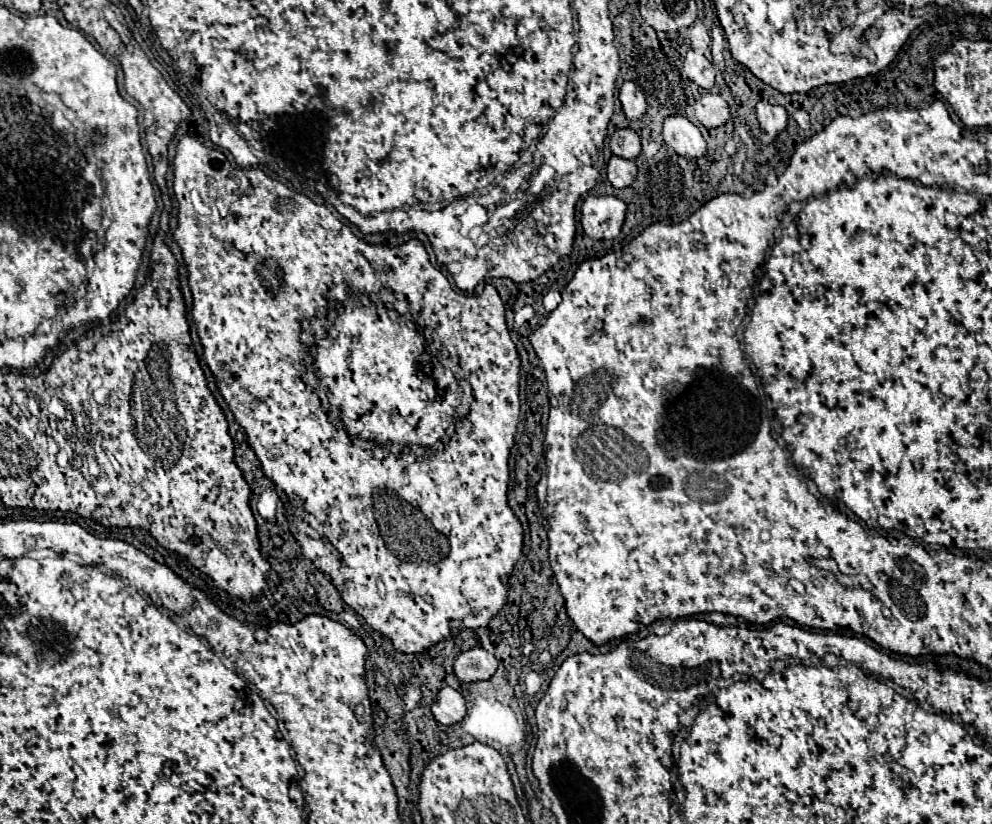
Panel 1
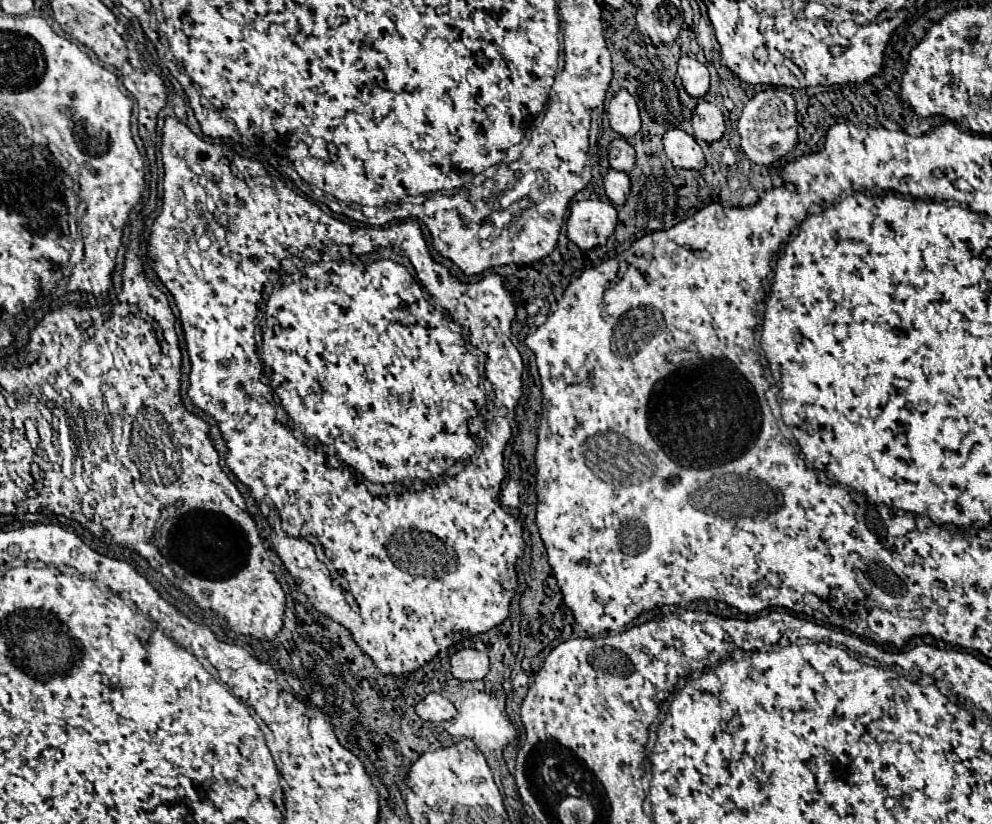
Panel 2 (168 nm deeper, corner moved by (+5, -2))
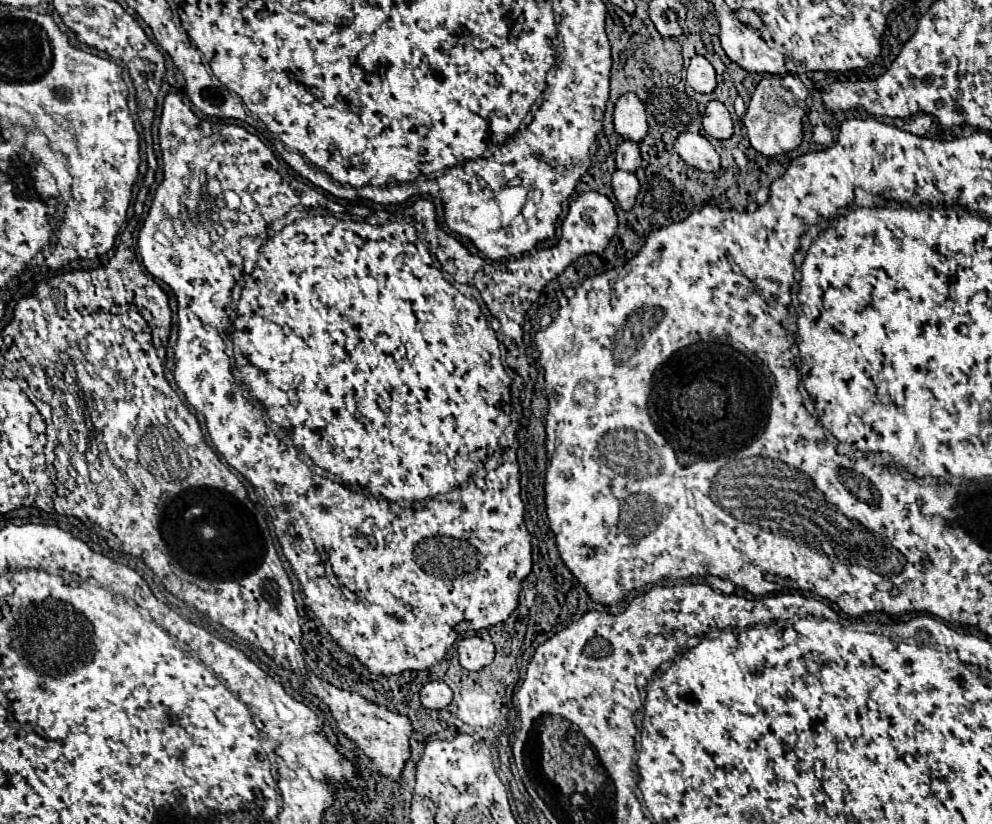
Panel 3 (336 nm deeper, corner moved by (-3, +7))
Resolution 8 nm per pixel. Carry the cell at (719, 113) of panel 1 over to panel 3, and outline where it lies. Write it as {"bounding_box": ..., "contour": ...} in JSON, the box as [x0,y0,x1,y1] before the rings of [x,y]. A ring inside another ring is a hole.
{"bounding_box":[702,100,734,140],"contour":[[[714,100],[706,106],[706,114],[702,116],[702,126],[704,126],[704,132],[712,138],[718,138],[718,140],[726,140],[734,134],[734,126],[732,126],[732,118],[730,118],[730,112],[728,108]]]}

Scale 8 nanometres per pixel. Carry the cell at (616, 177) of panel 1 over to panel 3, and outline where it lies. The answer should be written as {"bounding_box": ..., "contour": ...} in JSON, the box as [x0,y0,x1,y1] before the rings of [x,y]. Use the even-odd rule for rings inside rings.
{"bounding_box":[612,170,640,210],"contour":[[[616,170],[612,174],[612,190],[614,190],[614,196],[616,196],[620,208],[630,210],[636,202],[636,194],[640,192],[640,184],[634,174]]]}

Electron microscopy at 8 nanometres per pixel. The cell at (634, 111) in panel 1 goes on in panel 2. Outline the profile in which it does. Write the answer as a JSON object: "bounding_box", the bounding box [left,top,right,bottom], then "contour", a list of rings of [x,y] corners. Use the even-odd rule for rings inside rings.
{"bounding_box":[608,89,640,137],"contour":[[[622,89],[618,91],[608,107],[608,117],[610,117],[610,127],[622,135],[622,137],[632,137],[640,131],[640,113],[636,101],[632,101],[632,95]]]}

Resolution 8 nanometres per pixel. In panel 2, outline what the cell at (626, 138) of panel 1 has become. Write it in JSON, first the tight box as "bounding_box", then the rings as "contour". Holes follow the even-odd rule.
{"bounding_box":[608,137,634,173],"contour":[[[618,137],[608,147],[608,159],[612,169],[628,173],[634,167],[634,147],[626,139]]]}

